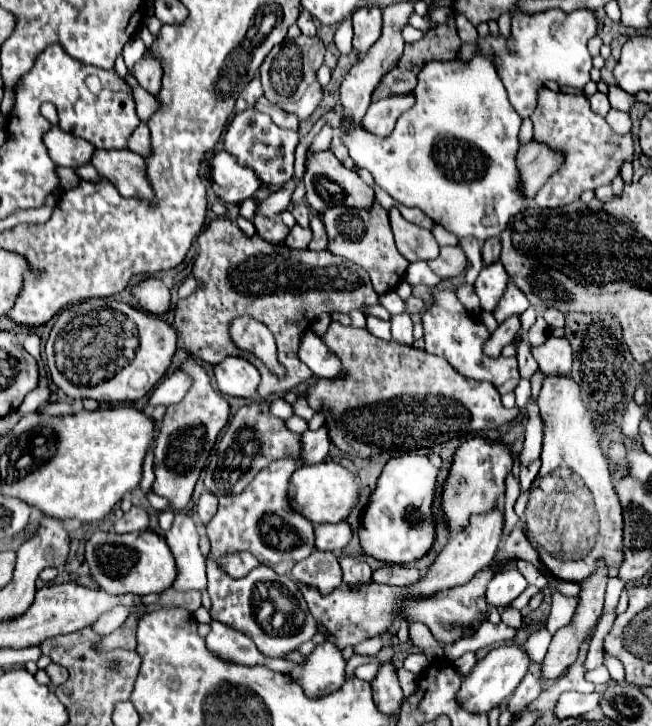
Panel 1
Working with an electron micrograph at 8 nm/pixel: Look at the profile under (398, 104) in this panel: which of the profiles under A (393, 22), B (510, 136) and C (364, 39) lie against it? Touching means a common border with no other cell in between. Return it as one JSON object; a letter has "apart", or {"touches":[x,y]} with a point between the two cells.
{"A":{"touches":[365,113]},"B":{"touches":[395,122]},"C":"apart"}

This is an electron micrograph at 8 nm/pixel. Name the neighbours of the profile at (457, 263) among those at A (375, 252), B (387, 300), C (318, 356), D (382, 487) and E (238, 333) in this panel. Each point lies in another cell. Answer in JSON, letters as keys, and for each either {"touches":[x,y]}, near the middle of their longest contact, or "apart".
{"A":"apart","B":"apart","C":"apart","D":"apart","E":"apart"}

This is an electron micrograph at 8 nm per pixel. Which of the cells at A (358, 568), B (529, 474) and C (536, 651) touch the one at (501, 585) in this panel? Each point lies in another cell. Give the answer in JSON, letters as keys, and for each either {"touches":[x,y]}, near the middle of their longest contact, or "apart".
{"A":"apart","B":"apart","C":"apart"}

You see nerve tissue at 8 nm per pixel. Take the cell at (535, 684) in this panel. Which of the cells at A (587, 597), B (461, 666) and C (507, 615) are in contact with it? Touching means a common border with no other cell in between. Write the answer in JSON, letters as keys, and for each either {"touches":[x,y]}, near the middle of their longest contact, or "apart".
{"A":{"touches":[541,671]},"B":"apart","C":"apart"}

